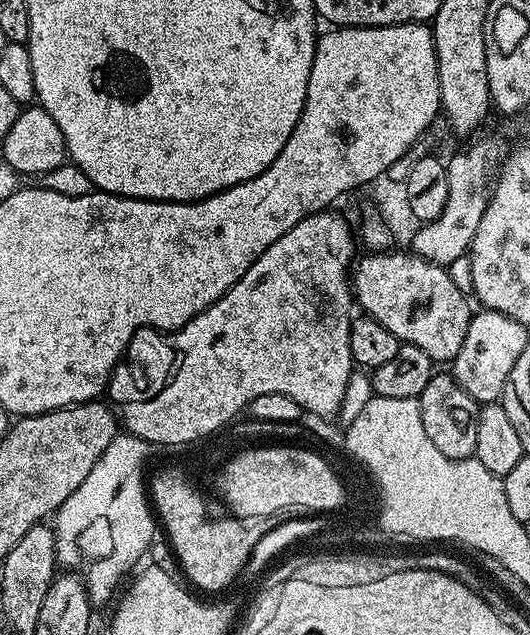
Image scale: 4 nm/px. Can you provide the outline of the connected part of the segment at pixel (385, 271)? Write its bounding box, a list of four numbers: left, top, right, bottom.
[351,249,471,364]

